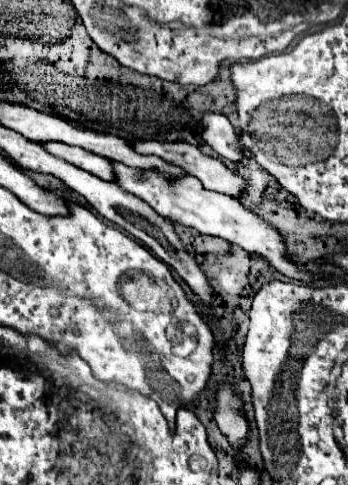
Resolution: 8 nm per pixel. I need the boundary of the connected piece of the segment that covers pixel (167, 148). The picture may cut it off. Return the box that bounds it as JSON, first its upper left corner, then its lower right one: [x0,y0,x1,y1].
[133,142,247,198]

